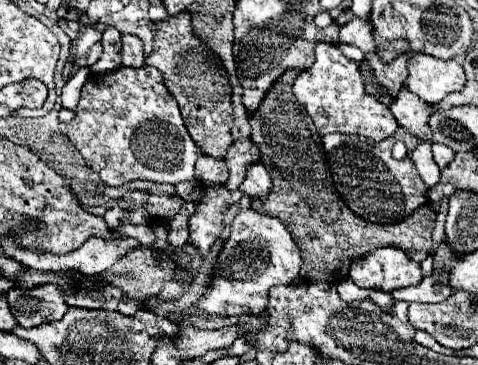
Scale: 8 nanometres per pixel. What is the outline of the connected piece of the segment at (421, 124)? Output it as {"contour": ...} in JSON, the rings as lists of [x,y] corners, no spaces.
{"contour":[[[401,88],[391,104],[391,112],[397,118],[399,126],[407,128],[419,140],[431,140],[431,132],[427,130],[427,118],[431,112],[427,110],[427,102],[423,102],[417,94],[407,88]]]}

